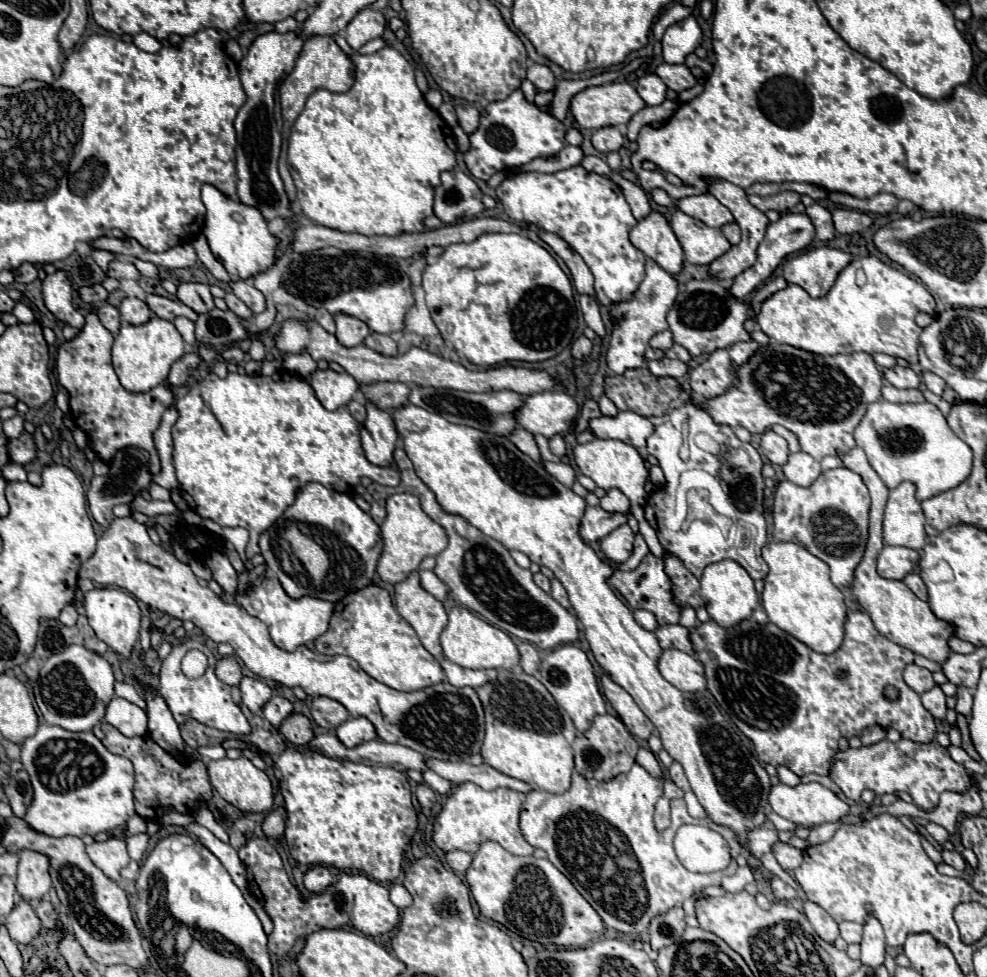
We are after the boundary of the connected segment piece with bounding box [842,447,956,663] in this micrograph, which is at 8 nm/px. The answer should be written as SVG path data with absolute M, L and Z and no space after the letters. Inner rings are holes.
M854 447L848 455L842 457L844 465L848 469L852 469L854 473L858 473L862 477L862 481L866 483L870 497L872 497L872 507L870 507L870 537L868 537L868 545L866 545L866 553L860 561L860 565L856 567L854 573L854 583L852 583L852 593L856 595L858 603L862 605L862 609L868 611L868 615L874 621L874 627L880 631L880 635L884 635L886 639L890 639L892 643L910 649L912 653L918 653L930 661L936 663L944 663L950 655L950 647L948 647L948 639L954 635L956 627L944 619L938 619L930 605L922 599L918 599L916 595L912 595L912 591L908 591L908 587L902 581L890 581L884 579L876 573L876 559L878 553L882 551L884 543L882 543L882 515L884 515L884 507L886 507L886 499L888 499L888 487L882 483L882 479L878 477L878 473L872 469L872 465L868 463L864 451L860 447Z

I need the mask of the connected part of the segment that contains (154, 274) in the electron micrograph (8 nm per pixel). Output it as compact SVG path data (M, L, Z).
M136 259L134 263L136 263L136 267L138 267L138 271L140 271L142 275L160 281L160 273L158 273L158 267L156 267L156 265L152 265L152 263L144 263L144 261L138 261L138 259Z

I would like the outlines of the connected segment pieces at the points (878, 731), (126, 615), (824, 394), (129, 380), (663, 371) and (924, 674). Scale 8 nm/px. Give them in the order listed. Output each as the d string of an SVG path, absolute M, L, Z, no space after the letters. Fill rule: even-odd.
M872 725L872 727L866 727L860 735L860 741L862 745L874 745L878 741L886 739L886 731L880 727L880 725Z
M110 587L92 589L92 591L86 593L84 609L86 609L88 623L94 629L96 637L102 639L110 649L114 649L122 657L130 657L132 647L134 647L138 633L140 633L140 607L134 601L134 597L126 591L110 589Z
M770 341L770 345L760 347L760 351L740 367L740 389L730 387L724 395L706 401L706 405L700 407L704 407L716 423L730 427L742 425L750 433L764 433L764 429L780 423L798 437L800 449L814 459L826 455L842 457L856 445L852 433L864 417L868 403L880 399L880 389L884 385L882 379L882 371L868 353L860 351L822 357ZM856 387L860 389L858 401Z
M152 317L144 325L122 323L120 333L116 335L112 347L112 365L126 391L146 393L166 381L172 363L178 361L182 355L184 355L184 341L174 323L172 321L164 323L164 319Z
M668 357L658 359L658 361L648 361L646 359L646 365L648 365L650 373L656 375L656 377L674 377L674 379L678 379L678 377L684 377L688 373L688 367L684 363L680 363L678 359L668 359Z
M910 663L910 665L904 669L904 681L906 681L906 685L908 685L910 689L914 689L918 695L930 691L930 689L936 685L934 679L932 679L932 673L930 673L928 669L924 669L924 667L914 665L914 663Z

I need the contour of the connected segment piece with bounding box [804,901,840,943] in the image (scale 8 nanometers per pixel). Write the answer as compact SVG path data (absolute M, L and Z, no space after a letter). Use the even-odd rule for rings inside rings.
M804 901L804 913L806 913L806 917L808 917L808 921L812 923L812 927L814 927L814 931L816 931L816 935L820 937L820 939L824 939L824 941L836 941L836 937L840 935L840 931L838 931L838 923L822 909L822 907L816 907L816 903L808 903L808 901Z

